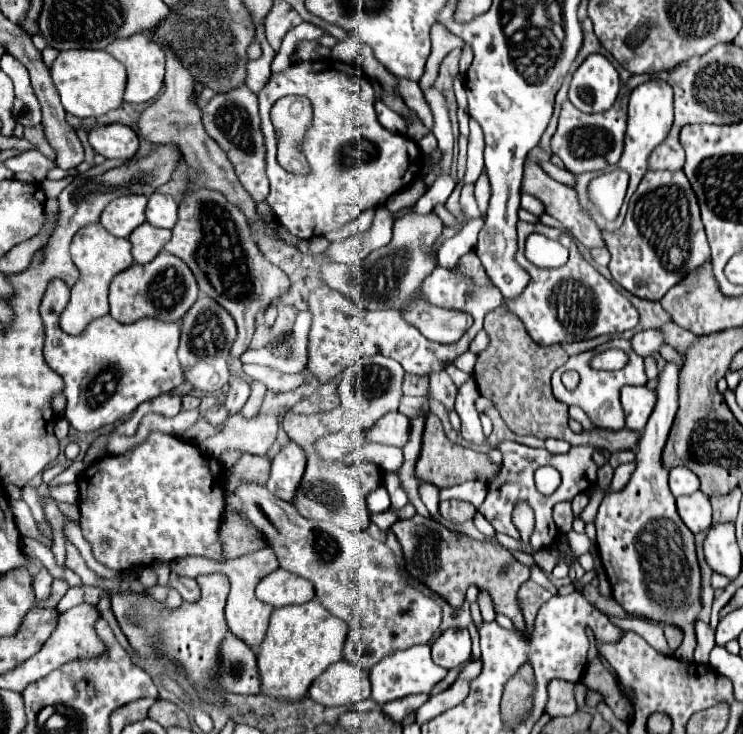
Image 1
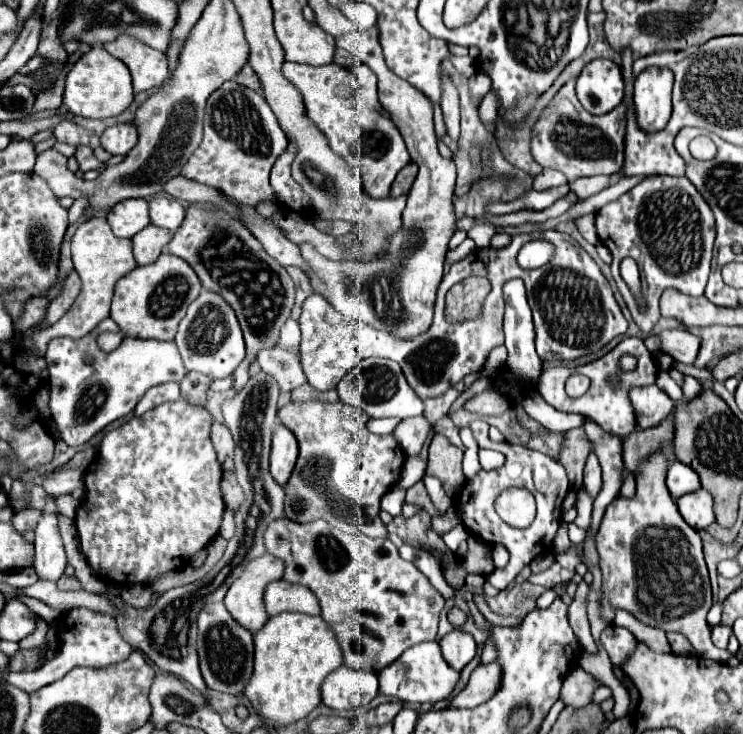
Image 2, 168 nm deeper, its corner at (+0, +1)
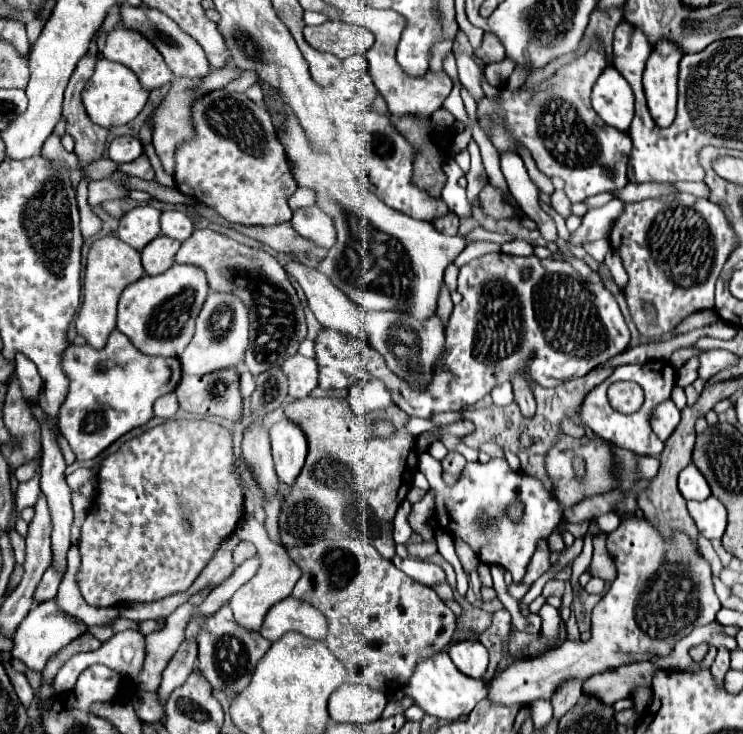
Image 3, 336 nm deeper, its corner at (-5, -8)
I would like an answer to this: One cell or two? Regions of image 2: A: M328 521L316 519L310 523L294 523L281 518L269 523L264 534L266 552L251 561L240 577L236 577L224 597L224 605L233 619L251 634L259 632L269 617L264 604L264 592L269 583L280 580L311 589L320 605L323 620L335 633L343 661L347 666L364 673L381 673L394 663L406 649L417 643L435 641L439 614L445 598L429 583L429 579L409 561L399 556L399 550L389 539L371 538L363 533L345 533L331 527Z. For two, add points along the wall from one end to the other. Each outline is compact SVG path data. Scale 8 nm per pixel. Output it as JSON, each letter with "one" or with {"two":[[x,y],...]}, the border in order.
{"A":{"two":[[266,552],[270,552],[283,562],[282,577]]}}

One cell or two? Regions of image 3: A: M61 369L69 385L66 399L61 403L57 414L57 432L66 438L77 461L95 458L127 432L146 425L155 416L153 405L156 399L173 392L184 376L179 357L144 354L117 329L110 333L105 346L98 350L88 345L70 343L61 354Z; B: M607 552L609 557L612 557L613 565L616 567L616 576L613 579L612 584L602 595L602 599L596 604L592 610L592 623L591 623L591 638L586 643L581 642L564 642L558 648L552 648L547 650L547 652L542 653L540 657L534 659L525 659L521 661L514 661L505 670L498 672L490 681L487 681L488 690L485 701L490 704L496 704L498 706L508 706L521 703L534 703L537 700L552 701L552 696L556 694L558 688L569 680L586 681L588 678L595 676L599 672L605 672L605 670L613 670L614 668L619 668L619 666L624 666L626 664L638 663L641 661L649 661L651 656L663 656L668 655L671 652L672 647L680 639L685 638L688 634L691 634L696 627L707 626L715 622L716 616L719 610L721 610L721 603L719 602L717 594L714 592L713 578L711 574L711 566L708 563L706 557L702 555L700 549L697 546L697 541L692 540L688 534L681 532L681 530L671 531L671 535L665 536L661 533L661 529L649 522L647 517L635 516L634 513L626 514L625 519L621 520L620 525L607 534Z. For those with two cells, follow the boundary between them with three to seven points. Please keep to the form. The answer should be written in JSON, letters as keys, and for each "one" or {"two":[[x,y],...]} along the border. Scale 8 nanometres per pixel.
{"A":"one","B":"one"}

